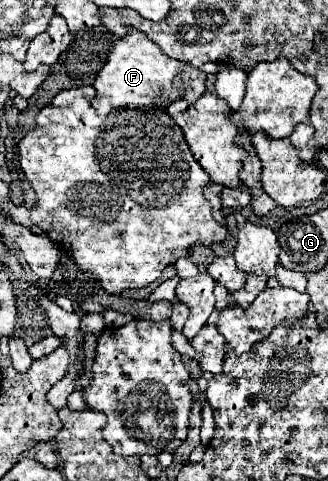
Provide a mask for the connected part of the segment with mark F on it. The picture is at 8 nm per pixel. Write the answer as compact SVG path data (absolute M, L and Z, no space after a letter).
M127 28L127 34L115 42L93 82L95 98L91 100L91 106L101 116L107 116L111 110L125 108L167 108L171 102L181 98L195 102L205 92L205 78L207 74L199 68L165 56L143 32Z

